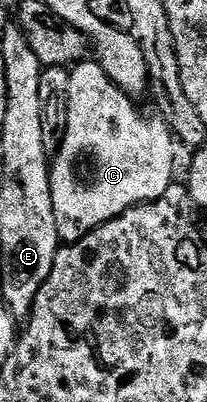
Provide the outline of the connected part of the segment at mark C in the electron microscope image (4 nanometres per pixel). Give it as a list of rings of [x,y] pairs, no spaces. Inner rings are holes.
[[[86,59],[71,69],[71,95],[67,127],[61,147],[51,161],[49,182],[51,203],[55,211],[55,227],[63,243],[83,239],[92,229],[105,225],[111,219],[123,215],[137,205],[158,201],[170,185],[174,184],[175,138],[160,116],[144,117],[137,110],[138,102],[122,91],[103,71],[96,60]]]

